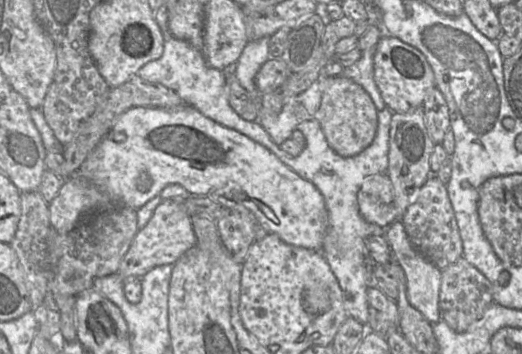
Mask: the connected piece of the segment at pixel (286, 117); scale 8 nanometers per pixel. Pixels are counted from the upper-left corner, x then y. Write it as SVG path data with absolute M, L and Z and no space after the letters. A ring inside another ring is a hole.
M269 37L250 41L236 61L235 78L240 85L257 100L257 122L264 128L275 144L280 146L285 140L291 139L294 130L300 130L305 136L306 145L298 156L280 158L285 165L302 178L312 182L324 197L328 211L328 229L322 242L321 253L335 275L343 294L343 304L348 316L366 325L369 319L367 289L370 286L370 270L372 262L367 259L366 239L370 236L385 235L385 229L367 222L359 211L357 193L364 180L374 174L384 174L388 168L389 139L391 120L387 112L382 112L386 105L374 80L374 54L376 46L362 51L362 57L341 74L362 86L370 95L378 112L378 128L372 143L361 153L353 157L342 157L328 145L320 122L315 118L319 110L327 76L321 76L305 92L284 100L282 110L273 115L262 109L261 96L255 77L261 66L268 59ZM297 105L303 105L312 115L311 120L298 121L294 114Z

